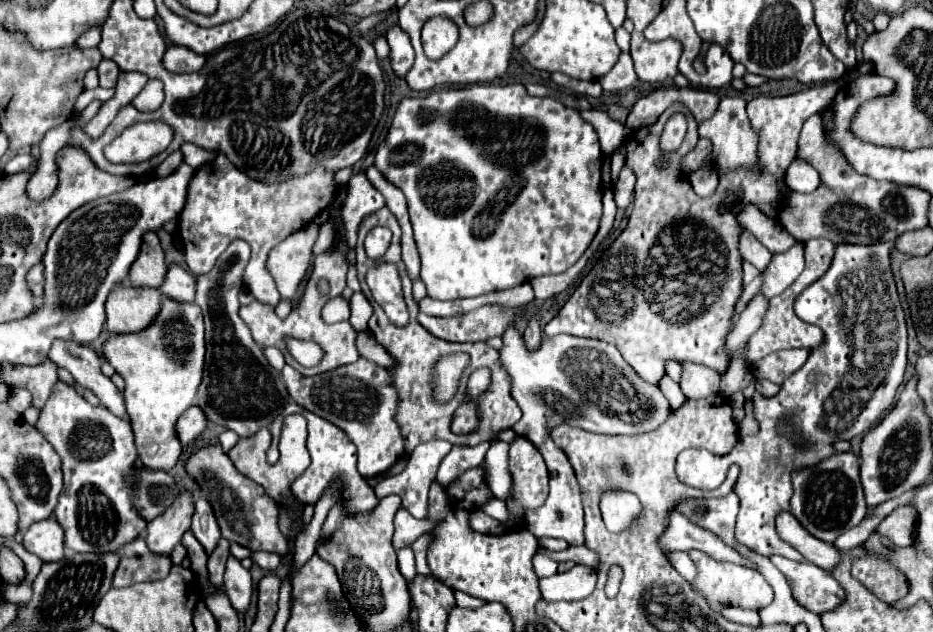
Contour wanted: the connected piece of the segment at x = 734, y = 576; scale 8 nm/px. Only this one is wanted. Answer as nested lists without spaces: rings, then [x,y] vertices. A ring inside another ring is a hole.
[[[692,551],[690,557],[698,567],[698,579],[696,579],[698,583],[694,583],[694,589],[698,589],[710,603],[736,603],[736,605],[742,605],[748,609],[756,609],[756,607],[764,607],[772,601],[772,597],[774,597],[772,587],[768,585],[768,581],[764,581],[764,577],[756,569],[744,569],[742,565],[734,565],[732,571],[722,571],[722,563],[714,561],[706,553]]]

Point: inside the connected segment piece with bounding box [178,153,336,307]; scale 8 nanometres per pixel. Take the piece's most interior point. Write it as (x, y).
(224, 204)

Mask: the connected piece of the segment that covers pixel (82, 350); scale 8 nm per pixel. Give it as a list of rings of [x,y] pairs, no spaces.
[[[56,339],[48,353],[48,359],[54,361],[58,367],[70,371],[76,385],[92,389],[96,397],[102,401],[106,409],[110,409],[116,417],[128,419],[124,397],[116,389],[116,385],[100,371],[100,353],[94,351],[92,345],[80,345],[76,341]]]

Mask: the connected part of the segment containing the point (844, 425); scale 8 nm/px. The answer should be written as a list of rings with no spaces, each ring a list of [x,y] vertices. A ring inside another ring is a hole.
[[[838,243],[834,251],[834,259],[830,269],[814,281],[814,285],[806,287],[794,303],[796,315],[812,325],[818,325],[824,331],[824,341],[820,347],[810,351],[808,361],[800,371],[786,379],[780,387],[780,393],[766,399],[758,391],[752,395],[752,411],[754,419],[758,421],[756,435],[742,435],[736,447],[726,455],[732,459],[730,463],[740,465],[740,477],[734,491],[740,497],[740,513],[736,521],[734,537],[738,543],[748,547],[750,551],[772,557],[782,555],[794,561],[806,563],[806,559],[786,541],[780,539],[776,533],[776,517],[780,511],[790,511],[790,497],[792,497],[792,473],[798,469],[808,469],[818,465],[820,461],[832,457],[832,443],[838,439],[852,439],[856,435],[866,433],[874,425],[878,425],[888,409],[894,403],[896,391],[904,379],[906,369],[906,347],[908,347],[908,333],[906,333],[906,313],[902,309],[896,281],[890,267],[890,253],[894,251],[894,243],[874,243],[874,245],[850,245]],[[790,415],[794,425],[806,437],[806,447],[796,447],[790,439],[780,437],[776,433],[776,425],[782,417]]]

